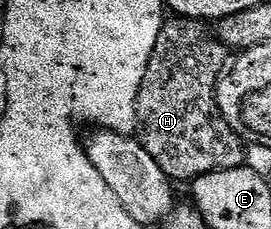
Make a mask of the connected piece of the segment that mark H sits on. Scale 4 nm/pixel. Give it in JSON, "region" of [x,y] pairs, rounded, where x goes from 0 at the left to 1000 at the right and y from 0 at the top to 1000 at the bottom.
{"region":[[[646,70],[605,92],[594,140],[579,157],[579,192],[565,210],[565,245],[550,262],[550,297],[535,314],[535,349],[506,402],[498,441],[498,524],[506,603],[528,624],[535,664],[579,699],[594,751],[649,799],[701,799],[771,751],[841,742],[900,721],[893,603],[845,559],[845,541],[808,502],[808,467],[793,459],[793,380],[808,371],[815,328],[841,284],[845,223],[808,188],[775,127],[764,131],[745,92]]]}

